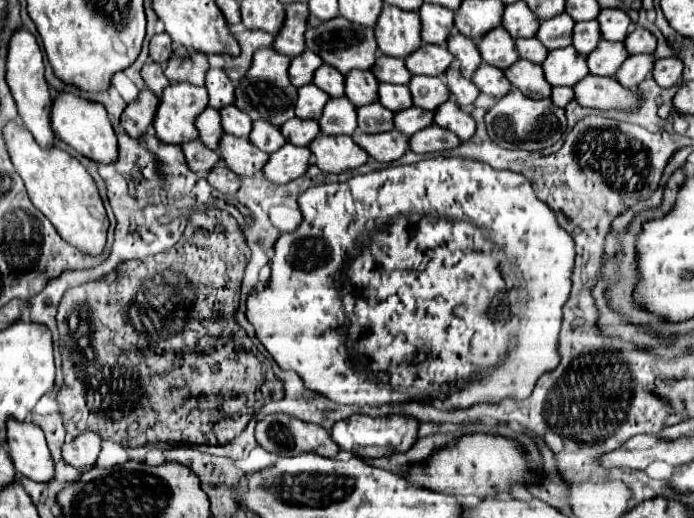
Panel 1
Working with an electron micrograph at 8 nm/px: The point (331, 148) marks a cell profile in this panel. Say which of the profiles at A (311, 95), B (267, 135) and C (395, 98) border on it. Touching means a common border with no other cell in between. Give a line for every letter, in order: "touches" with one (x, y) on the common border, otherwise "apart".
A: apart
B: apart
C: apart

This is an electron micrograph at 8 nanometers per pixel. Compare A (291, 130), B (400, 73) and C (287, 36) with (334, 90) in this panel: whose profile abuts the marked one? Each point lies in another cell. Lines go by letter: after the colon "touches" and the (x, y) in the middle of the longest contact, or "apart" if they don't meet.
A: apart
B: apart
C: apart

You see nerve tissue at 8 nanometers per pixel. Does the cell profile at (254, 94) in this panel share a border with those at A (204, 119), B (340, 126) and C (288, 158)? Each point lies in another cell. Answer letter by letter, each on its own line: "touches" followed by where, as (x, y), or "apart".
A: apart
B: apart
C: apart

